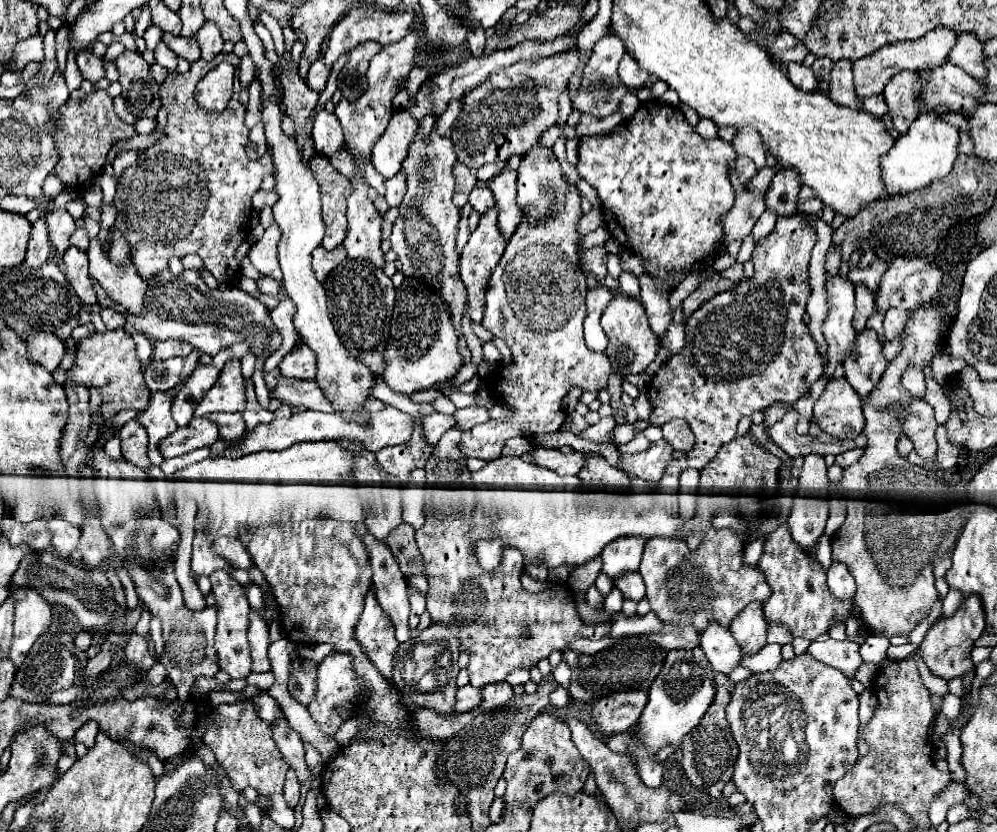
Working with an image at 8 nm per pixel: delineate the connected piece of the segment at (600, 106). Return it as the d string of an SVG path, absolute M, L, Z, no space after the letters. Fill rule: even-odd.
M606 34L604 38L600 38L592 50L592 56L584 68L584 76L582 76L582 84L580 84L580 90L572 96L572 106L580 112L588 112L596 118L602 118L602 116L608 116L612 112L618 110L620 106L620 100L622 96L628 92L628 88L624 88L624 84L620 84L620 78L618 78L618 64L624 56L626 48L624 48L624 42L614 36L614 34Z

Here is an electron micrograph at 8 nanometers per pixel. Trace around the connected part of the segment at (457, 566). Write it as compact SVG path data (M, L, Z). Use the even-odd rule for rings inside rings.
M460 428L448 430L440 438L440 442L434 446L434 450L432 450L432 454L424 466L428 486L450 486L450 488L426 488L426 524L420 530L416 530L416 544L418 544L420 554L424 558L424 570L426 570L424 574L428 578L426 610L430 612L432 622L446 622L446 624L454 624L458 628L464 626L464 636L460 636L460 642L462 642L462 648L470 650L470 664L468 664L470 684L474 687L483 687L488 683L506 680L508 672L514 668L532 668L528 664L528 660L532 660L536 664L538 660L548 658L554 650L566 652L574 640L608 638L610 626L608 624L592 626L592 634L586 636L586 634L582 634L584 624L580 622L580 616L578 616L574 602L572 602L572 594L568 590L552 588L552 590L538 592L538 594L526 592L520 584L520 574L524 572L524 556L520 550L516 550L512 546L506 546L502 550L500 566L494 572L482 570L482 566L478 564L474 546L476 546L476 540L492 538L494 534L486 522L486 518L490 514L478 502L476 488L470 488L472 476L470 476L470 470L466 468L462 450L458 448L462 432L464 430L460 430ZM456 486L466 486L470 490L456 488ZM526 628L532 634L530 638L524 638Z

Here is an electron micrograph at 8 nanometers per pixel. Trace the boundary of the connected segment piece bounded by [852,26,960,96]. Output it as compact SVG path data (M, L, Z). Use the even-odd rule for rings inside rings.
M938 26L938 28L930 30L928 34L924 34L918 40L886 44L884 48L876 50L874 54L854 62L854 66L852 66L852 70L854 70L854 84L856 84L856 88L862 88L862 96L882 94L886 82L890 80L890 76L896 70L926 70L926 68L934 68L934 66L946 62L950 50L954 48L954 44L958 40L958 36L960 36L960 32L950 30L946 26Z

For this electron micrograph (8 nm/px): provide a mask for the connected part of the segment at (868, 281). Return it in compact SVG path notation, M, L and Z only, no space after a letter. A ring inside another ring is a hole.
M876 260L868 268L862 268L862 270L854 268L854 270L850 270L848 278L852 278L852 282L862 282L870 292L876 292L876 288L880 286L882 276L886 272L886 268L888 268L888 262Z

